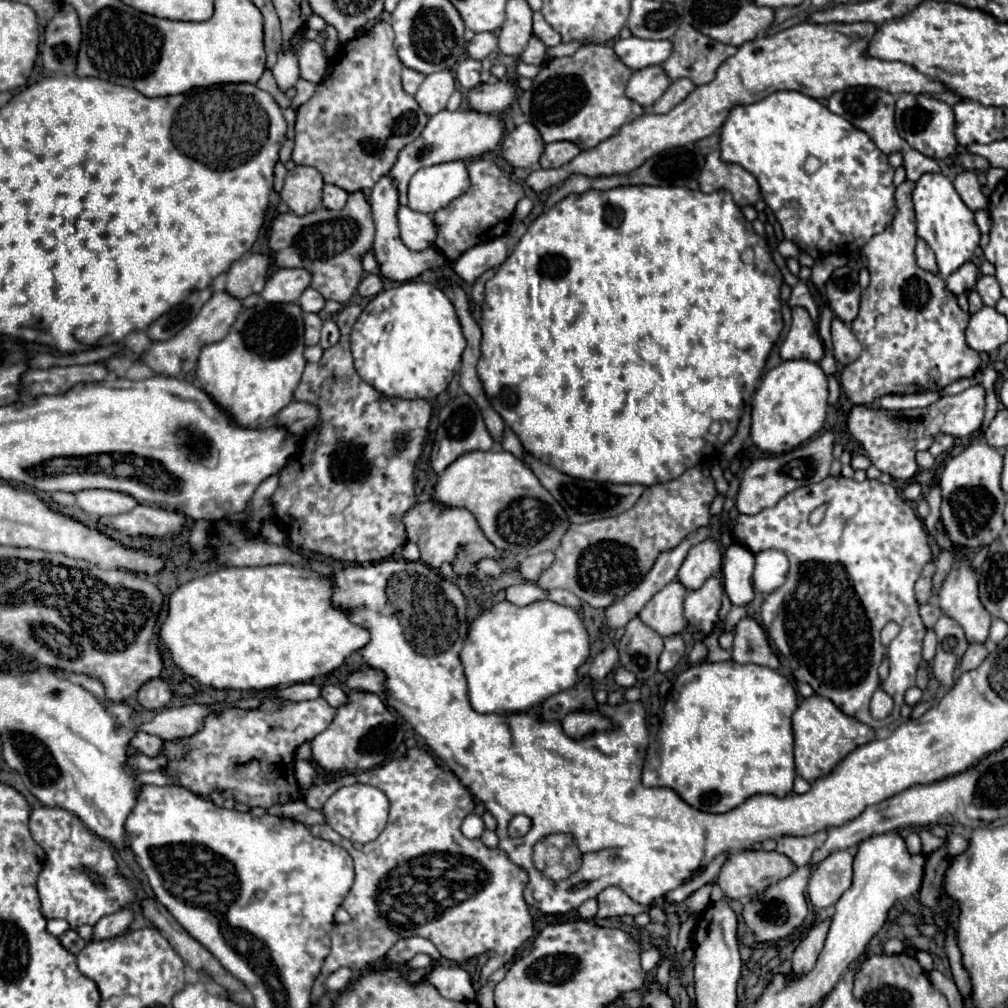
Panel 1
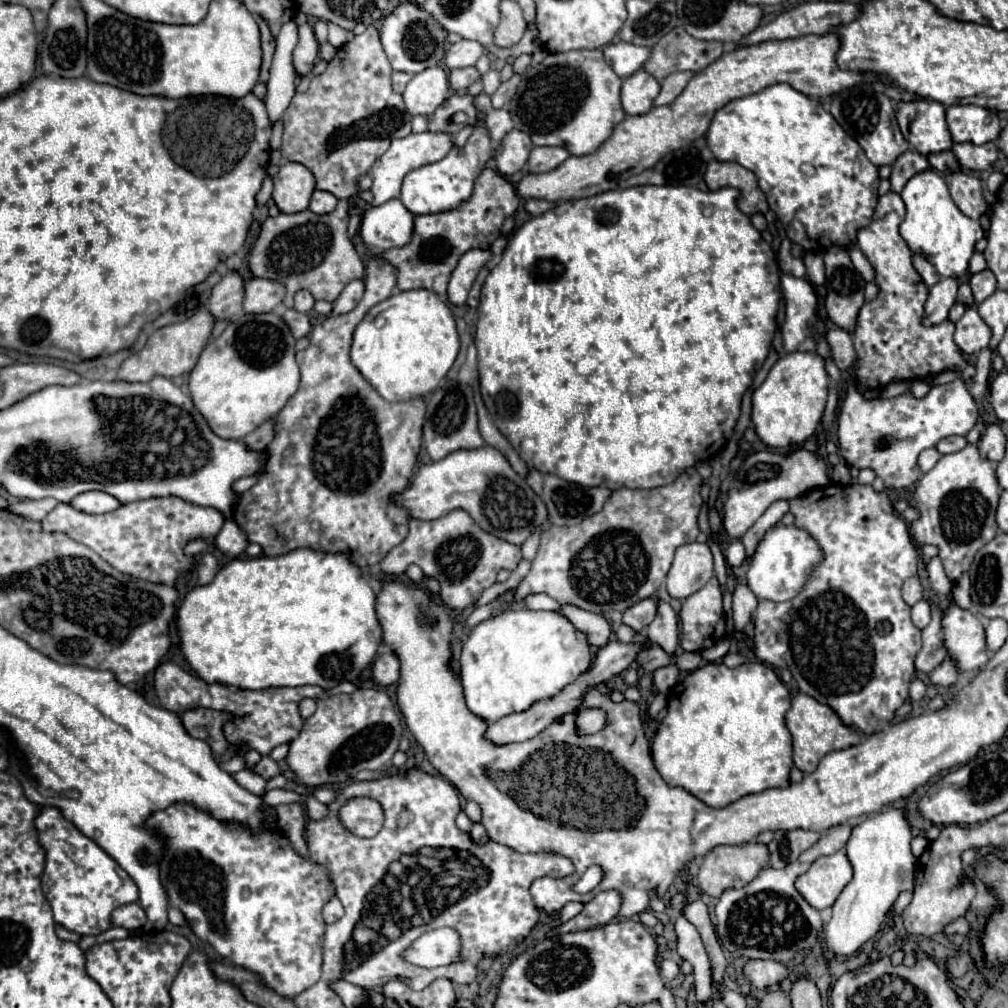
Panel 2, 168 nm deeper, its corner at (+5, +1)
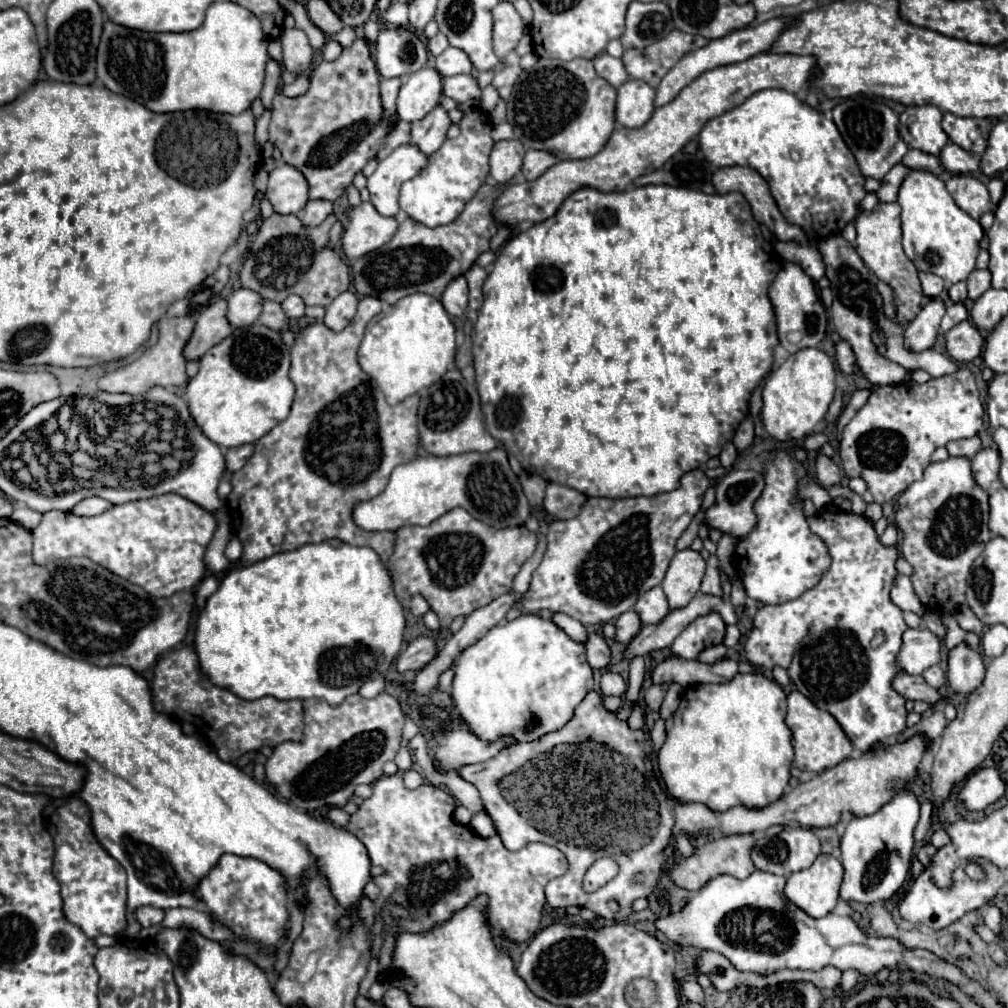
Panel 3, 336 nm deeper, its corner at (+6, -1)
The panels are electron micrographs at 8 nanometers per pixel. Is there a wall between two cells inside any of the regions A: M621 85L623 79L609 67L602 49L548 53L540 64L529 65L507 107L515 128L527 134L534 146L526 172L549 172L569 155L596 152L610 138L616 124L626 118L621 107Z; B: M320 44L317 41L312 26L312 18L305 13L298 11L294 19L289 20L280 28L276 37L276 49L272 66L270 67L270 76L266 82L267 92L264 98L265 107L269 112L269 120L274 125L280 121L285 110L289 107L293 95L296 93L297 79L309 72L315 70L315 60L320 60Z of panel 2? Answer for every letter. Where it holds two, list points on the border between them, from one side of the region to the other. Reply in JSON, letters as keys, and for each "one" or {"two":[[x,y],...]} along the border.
{"A":{"two":[[534,147],[545,145],[561,146],[569,154]]},"B":{"two":[[294,19],[297,26],[297,40],[292,49],[291,63],[298,77]]}}

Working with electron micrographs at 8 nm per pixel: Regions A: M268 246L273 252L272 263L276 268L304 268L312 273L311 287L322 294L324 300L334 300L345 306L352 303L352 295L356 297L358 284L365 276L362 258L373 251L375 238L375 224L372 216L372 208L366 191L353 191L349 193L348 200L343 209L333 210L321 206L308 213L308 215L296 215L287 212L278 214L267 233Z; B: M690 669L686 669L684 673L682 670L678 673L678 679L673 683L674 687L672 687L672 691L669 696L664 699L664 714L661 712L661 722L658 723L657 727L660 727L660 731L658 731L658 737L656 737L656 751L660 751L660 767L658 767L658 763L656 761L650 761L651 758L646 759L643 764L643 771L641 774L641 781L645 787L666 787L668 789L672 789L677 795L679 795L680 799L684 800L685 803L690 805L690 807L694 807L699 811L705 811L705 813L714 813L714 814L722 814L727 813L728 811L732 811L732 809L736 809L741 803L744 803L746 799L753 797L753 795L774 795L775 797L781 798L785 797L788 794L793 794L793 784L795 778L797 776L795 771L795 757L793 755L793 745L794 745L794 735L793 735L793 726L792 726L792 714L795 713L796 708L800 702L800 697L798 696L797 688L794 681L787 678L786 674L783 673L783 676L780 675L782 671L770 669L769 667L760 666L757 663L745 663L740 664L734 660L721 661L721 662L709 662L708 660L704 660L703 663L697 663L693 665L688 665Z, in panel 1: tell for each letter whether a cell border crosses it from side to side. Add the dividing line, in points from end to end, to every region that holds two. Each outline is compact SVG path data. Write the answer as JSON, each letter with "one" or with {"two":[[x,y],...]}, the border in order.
{"A":"one","B":"one"}

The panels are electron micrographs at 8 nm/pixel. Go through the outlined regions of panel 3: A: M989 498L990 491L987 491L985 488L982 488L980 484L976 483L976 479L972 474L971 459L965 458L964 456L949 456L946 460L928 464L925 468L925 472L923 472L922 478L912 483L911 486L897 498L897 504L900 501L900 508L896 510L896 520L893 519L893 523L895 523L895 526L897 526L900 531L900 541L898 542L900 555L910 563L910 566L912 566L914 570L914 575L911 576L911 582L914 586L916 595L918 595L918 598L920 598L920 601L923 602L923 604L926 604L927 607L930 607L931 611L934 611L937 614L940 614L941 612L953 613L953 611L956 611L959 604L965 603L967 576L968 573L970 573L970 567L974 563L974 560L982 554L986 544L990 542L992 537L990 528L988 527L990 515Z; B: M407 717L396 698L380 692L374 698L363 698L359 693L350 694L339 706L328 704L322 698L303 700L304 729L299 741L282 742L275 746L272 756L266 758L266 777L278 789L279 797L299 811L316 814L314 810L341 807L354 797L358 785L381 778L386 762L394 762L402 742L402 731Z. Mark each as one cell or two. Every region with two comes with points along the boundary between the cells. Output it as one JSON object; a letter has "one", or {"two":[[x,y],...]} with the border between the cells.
{"A":"one","B":"one"}

